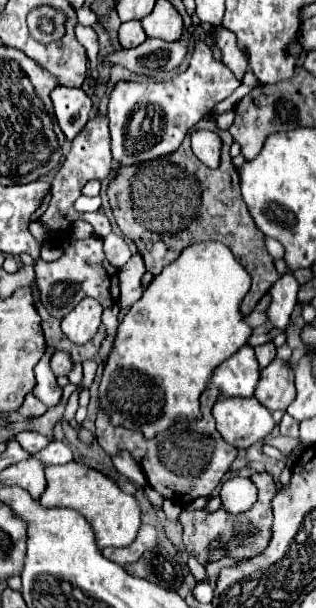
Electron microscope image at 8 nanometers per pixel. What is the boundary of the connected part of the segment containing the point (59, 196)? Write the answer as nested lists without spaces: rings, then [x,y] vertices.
[[[98,113],[96,117],[92,117],[88,121],[88,125],[82,129],[82,133],[72,141],[72,149],[62,165],[62,169],[56,173],[54,181],[52,181],[52,201],[50,207],[46,209],[46,213],[42,215],[42,223],[48,227],[50,235],[54,239],[66,239],[72,221],[76,219],[84,219],[94,227],[94,233],[98,237],[106,237],[110,233],[110,221],[106,219],[104,213],[91,212],[91,213],[78,213],[74,211],[74,201],[80,195],[74,195],[82,185],[86,185],[86,181],[90,179],[106,179],[112,171],[112,153],[110,153],[110,129],[108,129],[108,117]]]

